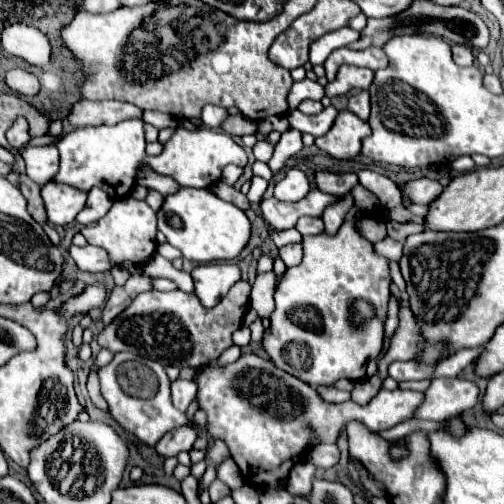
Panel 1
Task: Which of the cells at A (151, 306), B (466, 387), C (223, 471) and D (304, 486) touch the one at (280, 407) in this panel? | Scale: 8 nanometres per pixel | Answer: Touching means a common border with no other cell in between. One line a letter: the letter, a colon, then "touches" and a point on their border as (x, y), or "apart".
A: touches (204, 363)
B: touches (418, 405)
C: touches (237, 467)
D: touches (290, 472)

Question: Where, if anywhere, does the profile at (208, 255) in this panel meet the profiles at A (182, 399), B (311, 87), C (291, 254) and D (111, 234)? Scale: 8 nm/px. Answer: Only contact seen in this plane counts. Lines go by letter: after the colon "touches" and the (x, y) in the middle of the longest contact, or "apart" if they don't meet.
A: apart
B: apart
C: apart
D: touches (156, 220)

